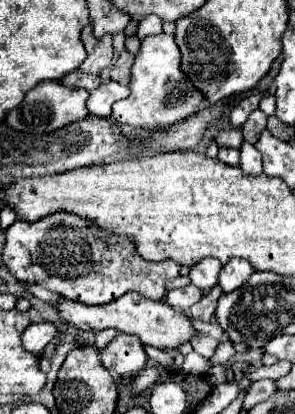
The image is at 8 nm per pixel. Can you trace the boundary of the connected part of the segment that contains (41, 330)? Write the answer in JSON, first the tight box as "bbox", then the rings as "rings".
{"bbox":[21,322,57,358],"rings":[[[47,322],[31,324],[29,328],[25,328],[25,332],[21,336],[21,344],[29,354],[33,354],[35,358],[41,358],[45,346],[51,342],[55,332],[57,332],[57,328],[53,324],[47,324]]]}

